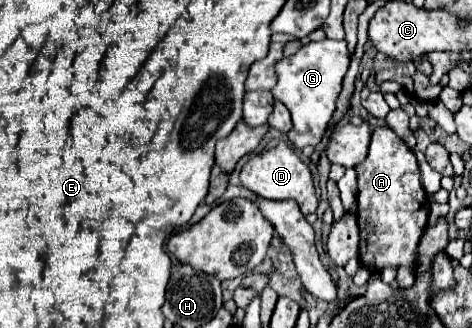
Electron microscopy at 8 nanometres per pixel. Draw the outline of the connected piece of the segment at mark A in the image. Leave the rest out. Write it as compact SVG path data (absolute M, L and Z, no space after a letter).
M377 127L371 135L369 155L357 167L357 221L361 229L359 259L363 267L377 273L385 267L411 267L417 273L417 245L429 221L429 197L421 185L415 153L389 127Z

